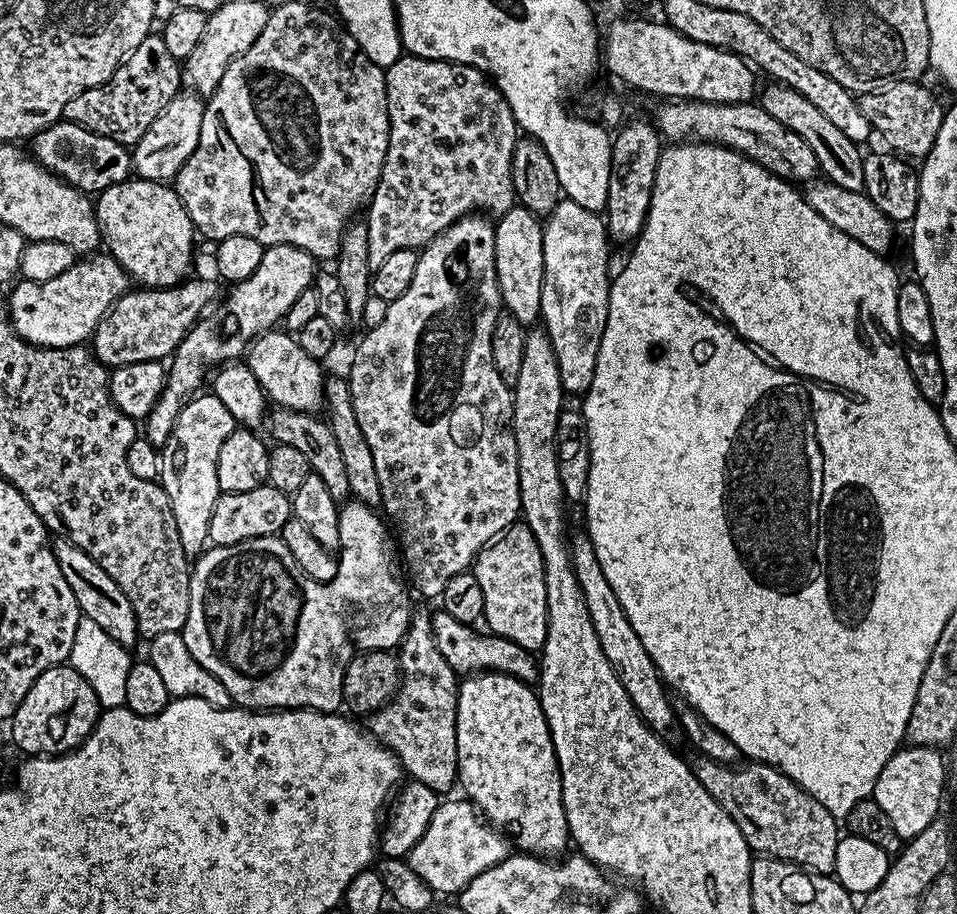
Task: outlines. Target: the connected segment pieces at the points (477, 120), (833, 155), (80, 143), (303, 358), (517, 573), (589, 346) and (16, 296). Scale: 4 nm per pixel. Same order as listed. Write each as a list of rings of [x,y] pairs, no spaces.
[[[401,54],[384,74],[386,82],[386,98],[388,99],[388,117],[390,118],[390,142],[386,150],[386,162],[382,166],[382,174],[378,186],[374,190],[370,203],[367,205],[366,223],[368,226],[368,241],[370,242],[370,266],[374,269],[382,266],[382,262],[394,250],[403,248],[423,249],[438,234],[445,232],[450,225],[458,222],[464,216],[487,214],[492,218],[505,216],[512,208],[517,207],[514,179],[511,177],[511,158],[518,139],[518,125],[504,95],[496,89],[495,83],[484,73],[468,64],[455,64],[449,60],[427,60],[421,56]]]
[[[768,82],[763,85],[762,91],[758,96],[758,103],[766,110],[766,114],[770,114],[770,118],[778,118],[778,122],[782,122],[782,126],[786,126],[790,130],[794,130],[794,134],[798,134],[798,138],[806,141],[806,146],[810,146],[810,150],[814,150],[814,158],[818,158],[818,166],[821,173],[827,179],[834,181],[838,186],[843,186],[845,190],[854,190],[855,192],[864,191],[864,183],[862,182],[862,162],[864,156],[858,147],[858,144],[851,141],[846,135],[838,130],[830,119],[822,114],[813,102],[807,100],[802,94],[791,91],[787,85],[777,82]]]
[[[52,124],[31,137],[30,144],[31,155],[43,168],[85,194],[102,193],[110,186],[129,179],[133,171],[132,154],[125,145],[119,144],[114,138],[106,138],[97,132],[86,130],[80,124]]]
[[[273,330],[257,336],[246,353],[246,363],[250,370],[254,370],[254,378],[258,378],[264,395],[273,405],[313,414],[325,407],[326,375],[320,369],[323,368],[321,361],[310,358],[295,335],[284,330]]]
[[[523,522],[511,524],[505,532],[501,532],[488,547],[476,555],[474,571],[478,578],[478,586],[482,586],[484,599],[483,623],[488,623],[489,633],[506,638],[510,642],[518,642],[518,646],[533,650],[543,649],[548,629],[548,607],[546,606],[546,570],[542,566],[542,550],[538,550],[538,542],[534,534]]]
[[[567,198],[561,199],[560,203],[554,206],[554,210],[546,217],[544,224],[544,245],[542,246],[542,254],[544,255],[544,281],[542,282],[542,302],[540,303],[540,320],[542,327],[547,332],[552,349],[554,350],[554,358],[558,362],[558,374],[560,381],[564,387],[565,393],[583,394],[588,391],[590,382],[594,382],[594,366],[596,365],[596,355],[600,349],[602,342],[602,334],[606,330],[606,322],[608,321],[608,289],[610,287],[610,272],[608,276],[608,247],[610,241],[608,239],[608,230],[606,220],[600,212],[591,212],[586,210],[586,206],[578,206],[578,202]]]
[[[92,254],[77,259],[58,278],[46,282],[21,279],[19,283],[7,297],[8,316],[18,335],[38,348],[75,348],[95,332],[113,300],[129,291],[130,277],[113,256]]]

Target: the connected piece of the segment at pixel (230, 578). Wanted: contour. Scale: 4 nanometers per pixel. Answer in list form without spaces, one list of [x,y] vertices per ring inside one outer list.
[[[359,502],[343,505],[342,547],[338,552],[336,577],[325,584],[305,574],[279,535],[250,538],[234,546],[209,547],[190,568],[190,610],[182,633],[186,647],[201,666],[206,666],[226,686],[233,705],[249,710],[339,713],[344,702],[342,682],[346,666],[354,655],[352,643],[357,640],[368,650],[392,650],[408,633],[414,608],[408,605],[410,588],[402,571],[401,557],[392,556],[397,548],[381,513]]]

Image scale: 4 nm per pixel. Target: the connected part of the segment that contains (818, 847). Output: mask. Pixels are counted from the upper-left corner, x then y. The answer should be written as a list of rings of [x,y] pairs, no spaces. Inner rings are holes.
[[[699,754],[693,755],[690,760],[690,767],[692,772],[698,778],[698,782],[702,782],[702,786],[710,795],[714,798],[714,802],[718,802],[718,806],[722,806],[722,810],[726,810],[726,814],[730,814],[730,818],[738,826],[738,830],[742,830],[742,838],[746,838],[749,848],[753,853],[762,856],[773,856],[775,860],[784,860],[787,864],[793,866],[799,866],[804,870],[811,870],[812,872],[822,872],[825,874],[835,873],[836,867],[834,866],[834,854],[838,854],[838,842],[842,835],[841,829],[836,829],[838,824],[837,817],[830,814],[830,810],[826,810],[826,806],[822,806],[822,802],[818,802],[818,798],[814,798],[812,795],[800,787],[800,785],[793,782],[786,774],[782,774],[778,768],[775,768],[772,764],[758,764],[755,762],[744,762],[739,766],[729,766],[727,764],[719,764],[711,760],[709,756],[702,756]]]

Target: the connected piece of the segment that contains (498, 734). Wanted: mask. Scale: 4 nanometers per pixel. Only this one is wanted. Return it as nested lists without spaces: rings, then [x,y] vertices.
[[[482,672],[461,679],[456,693],[456,753],[459,783],[468,784],[467,799],[493,828],[507,834],[521,853],[556,858],[565,851],[564,847],[569,847],[560,763],[556,761],[552,732],[548,729],[540,697],[529,685],[501,672]]]

